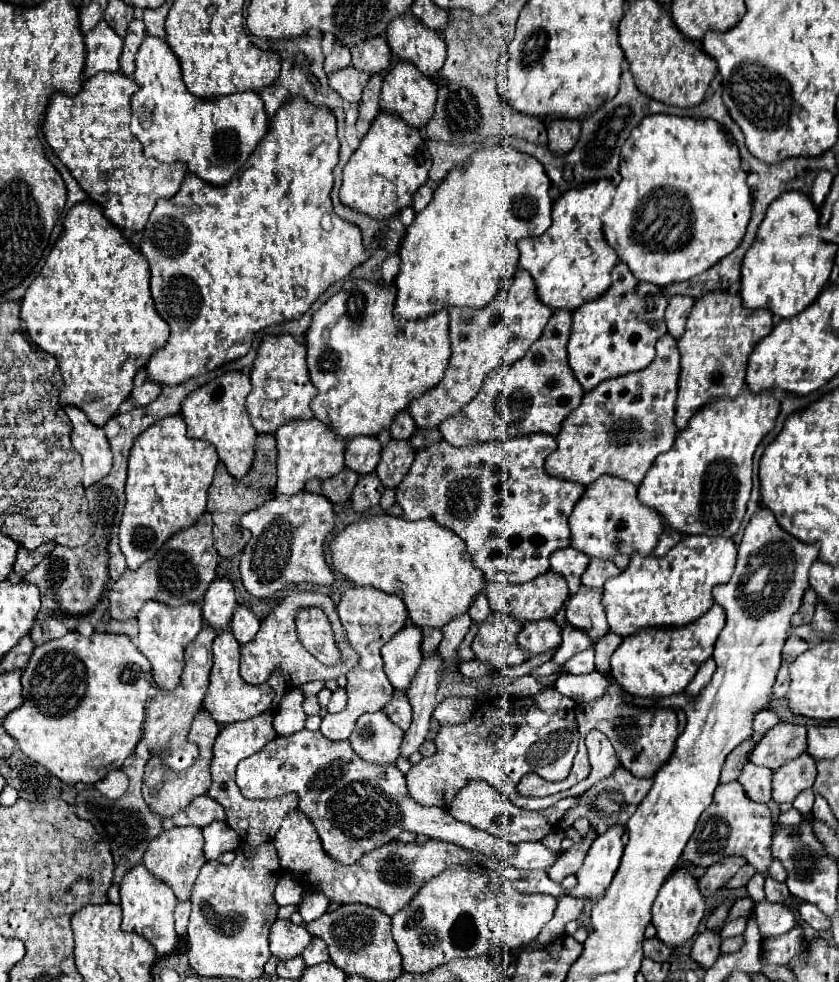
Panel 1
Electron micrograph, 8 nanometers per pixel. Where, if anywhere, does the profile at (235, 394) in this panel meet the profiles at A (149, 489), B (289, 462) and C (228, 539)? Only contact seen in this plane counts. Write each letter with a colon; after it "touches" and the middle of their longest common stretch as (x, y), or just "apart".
A: touches (199, 438)
B: apart
C: touches (249, 468)

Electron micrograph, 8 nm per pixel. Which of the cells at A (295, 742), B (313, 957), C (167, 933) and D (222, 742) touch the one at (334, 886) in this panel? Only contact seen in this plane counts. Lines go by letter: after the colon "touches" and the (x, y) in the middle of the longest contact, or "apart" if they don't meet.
A: touches (323, 848)
B: apart
C: apart
D: touches (281, 822)

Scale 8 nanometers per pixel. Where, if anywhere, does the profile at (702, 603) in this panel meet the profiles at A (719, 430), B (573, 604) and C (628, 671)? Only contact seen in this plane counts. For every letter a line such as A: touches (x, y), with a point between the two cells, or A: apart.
A: touches (707, 535)
B: touches (605, 611)
C: touches (671, 626)

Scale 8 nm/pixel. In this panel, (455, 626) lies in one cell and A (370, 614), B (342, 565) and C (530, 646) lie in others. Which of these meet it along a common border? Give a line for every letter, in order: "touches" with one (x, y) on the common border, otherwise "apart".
A: apart
B: touches (453, 619)
C: apart

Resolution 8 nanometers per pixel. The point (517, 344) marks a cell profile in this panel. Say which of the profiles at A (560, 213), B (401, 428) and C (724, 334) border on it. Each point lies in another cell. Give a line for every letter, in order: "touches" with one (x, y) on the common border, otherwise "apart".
A: touches (534, 288)
B: touches (412, 418)
C: apart

